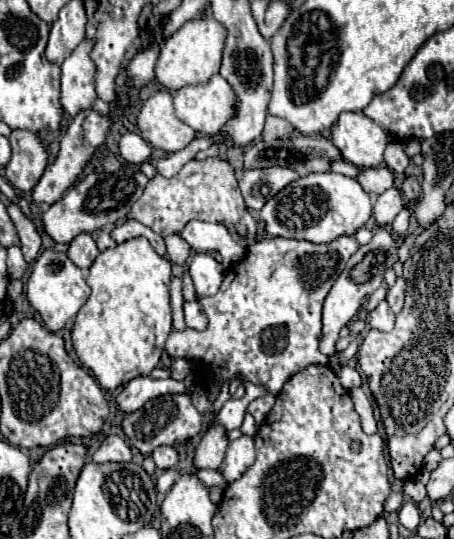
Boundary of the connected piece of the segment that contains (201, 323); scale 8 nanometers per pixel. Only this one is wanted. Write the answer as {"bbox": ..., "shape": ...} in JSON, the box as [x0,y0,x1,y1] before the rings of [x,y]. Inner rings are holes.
{"bbox":[183,299,207,331],"shape":[[[199,299],[185,301],[183,311],[185,311],[185,323],[187,323],[187,327],[197,329],[197,331],[205,331],[207,329],[207,317],[205,317],[205,313],[201,309]]]}

